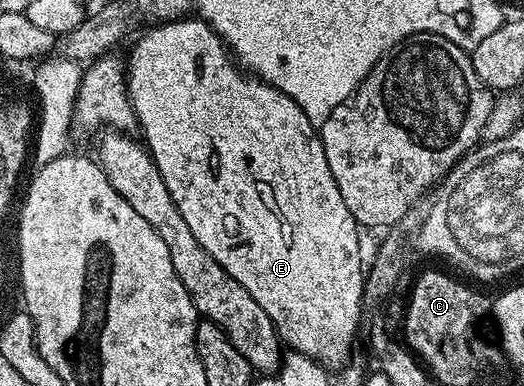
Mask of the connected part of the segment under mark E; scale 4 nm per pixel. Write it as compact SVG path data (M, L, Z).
M184 17L176 19L173 22L158 23L141 32L143 33L138 37L137 44L133 47L133 52L130 53L129 59L127 58L129 99L133 103L133 112L137 114L139 131L145 134L145 136L143 136L143 142L145 146L148 147L149 153L153 156L155 165L163 177L163 185L167 185L167 193L171 193L171 201L175 201L179 213L183 213L183 221L187 221L187 226L191 229L191 233L195 233L195 241L199 241L199 245L203 245L203 249L207 249L207 253L211 253L211 257L215 257L215 261L219 261L219 265L223 265L223 269L227 269L227 273L231 273L231 277L235 277L235 281L239 281L239 285L243 285L243 289L247 289L247 293L251 293L251 297L255 297L255 301L259 301L259 305L263 305L263 313L267 313L267 317L271 317L277 334L281 336L282 344L284 344L286 348L316 359L324 364L326 368L340 368L342 364L348 360L345 358L348 357L349 350L353 347L353 338L356 337L357 326L361 323L361 303L363 304L363 300L365 299L366 268L363 266L363 263L361 267L361 239L357 236L359 225L355 221L355 217L351 217L351 209L347 209L347 204L343 202L343 193L339 193L339 185L335 185L335 177L331 177L331 165L327 165L327 153L323 153L323 145L321 144L318 128L311 125L307 113L303 113L303 109L299 109L299 105L295 101L291 101L291 97L287 97L287 93L275 89L270 83L265 83L263 80L242 70L235 62L225 42L215 34L212 27L210 27L204 19L200 17Z

